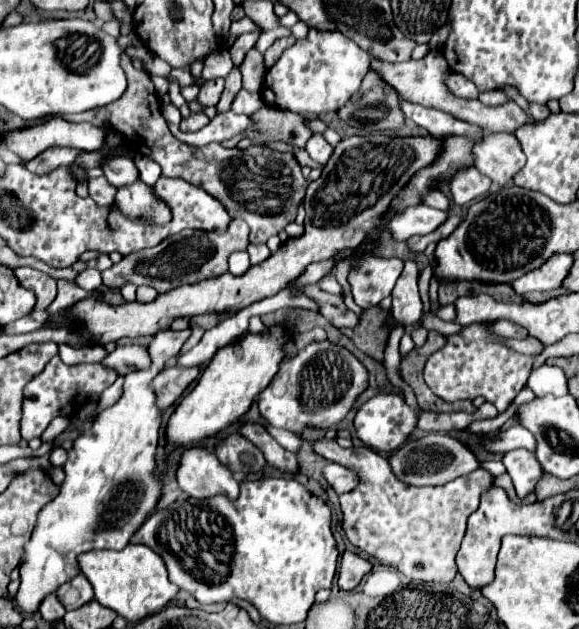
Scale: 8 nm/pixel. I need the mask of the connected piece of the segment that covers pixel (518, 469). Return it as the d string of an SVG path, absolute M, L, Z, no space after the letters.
M515 449L515 451L509 451L507 455L503 455L501 461L513 479L517 495L523 499L527 493L533 491L535 483L539 481L541 473L543 473L535 453L527 451L527 449Z

